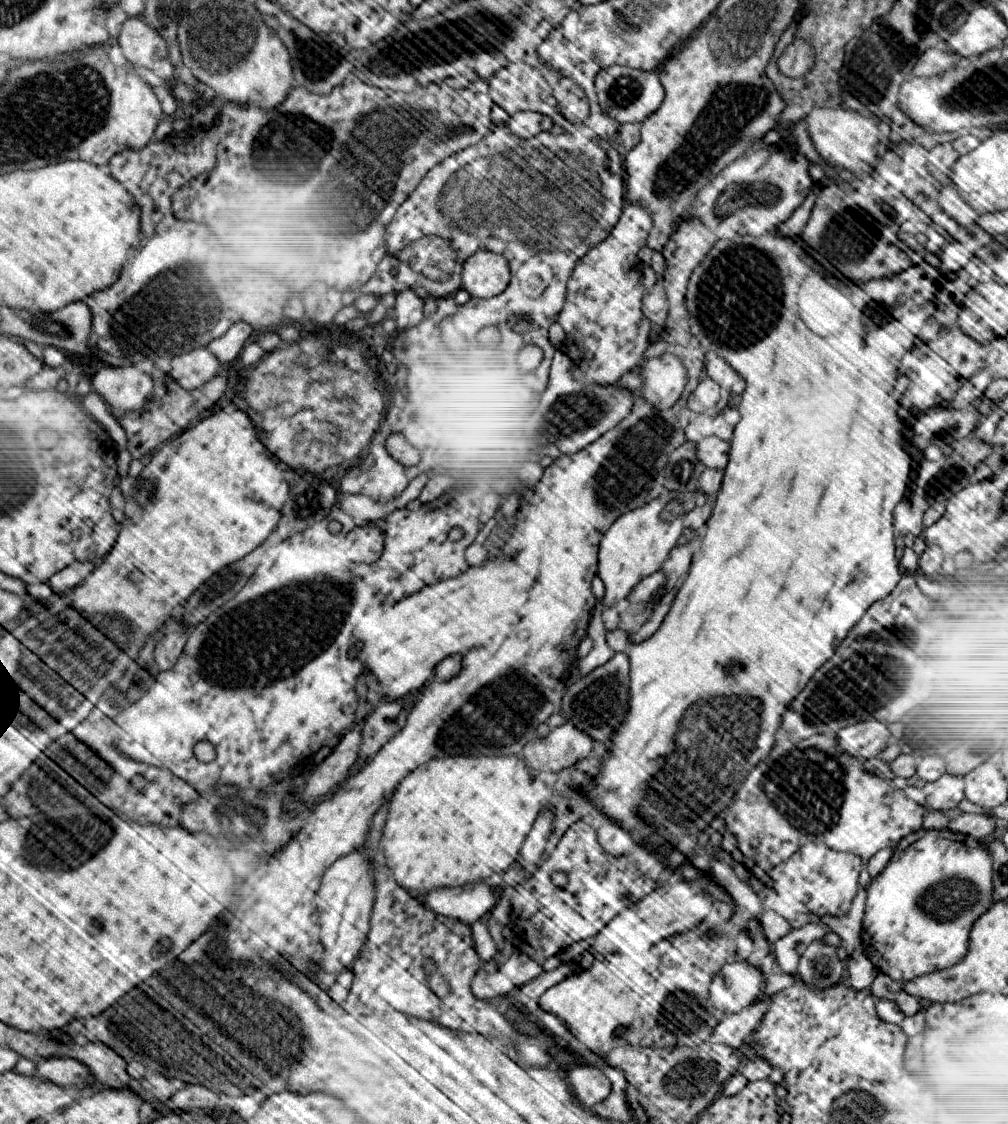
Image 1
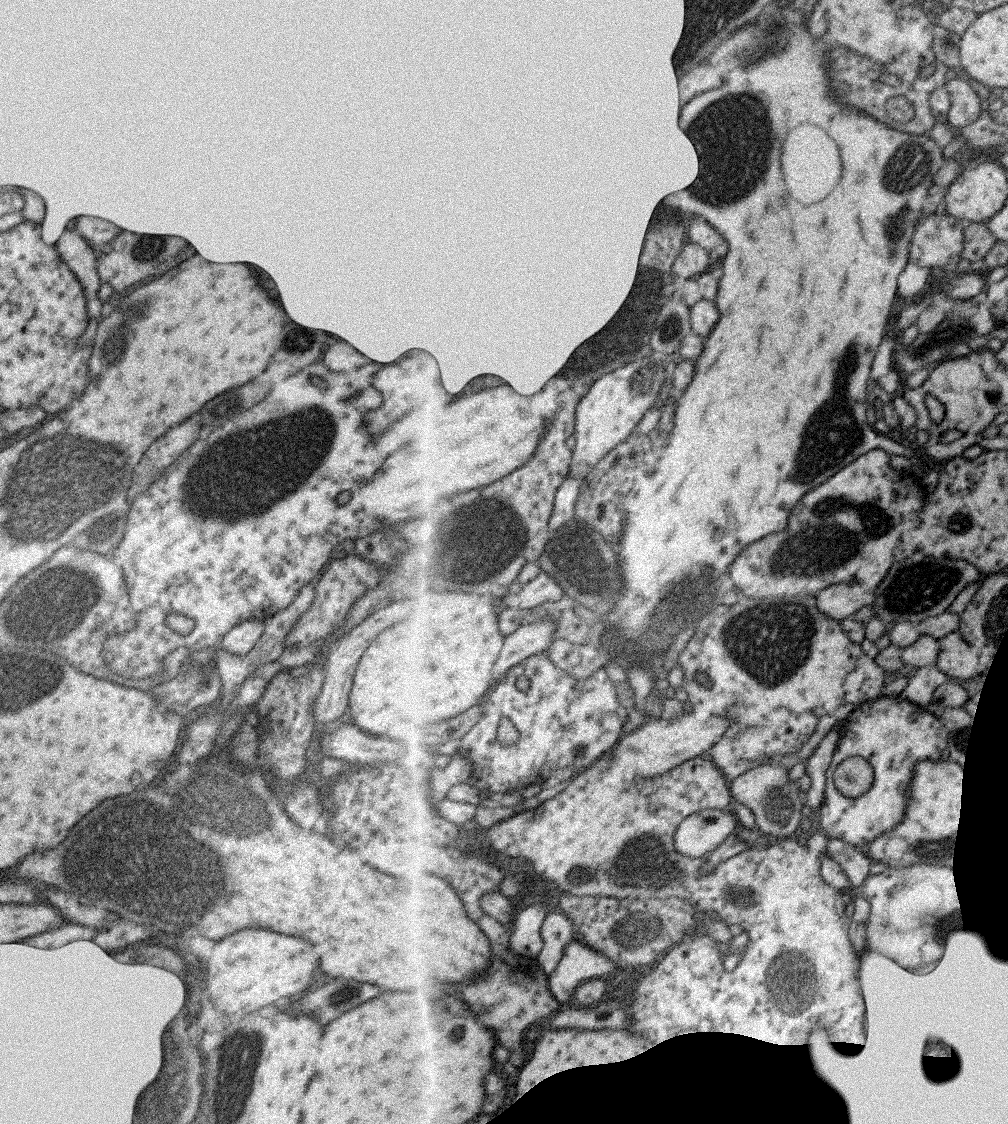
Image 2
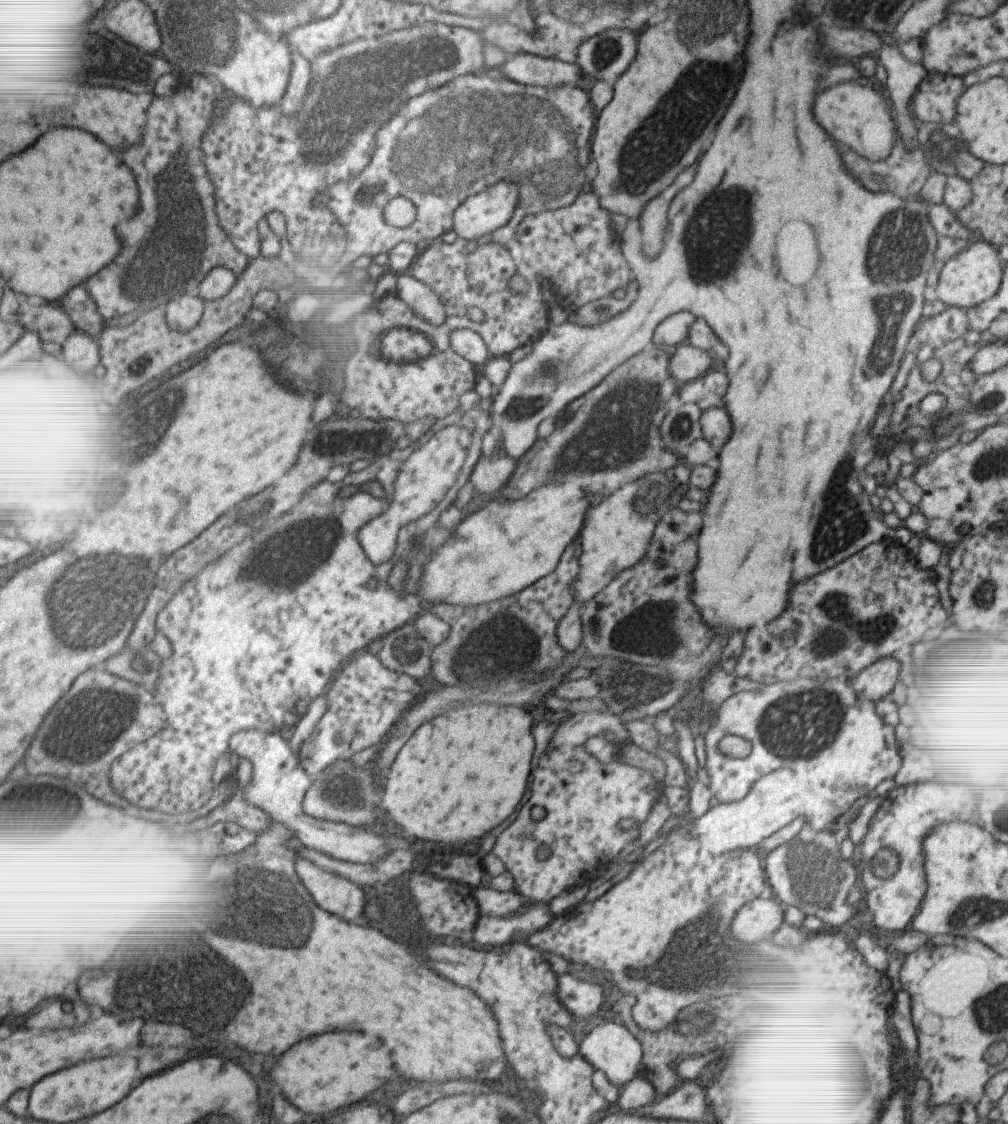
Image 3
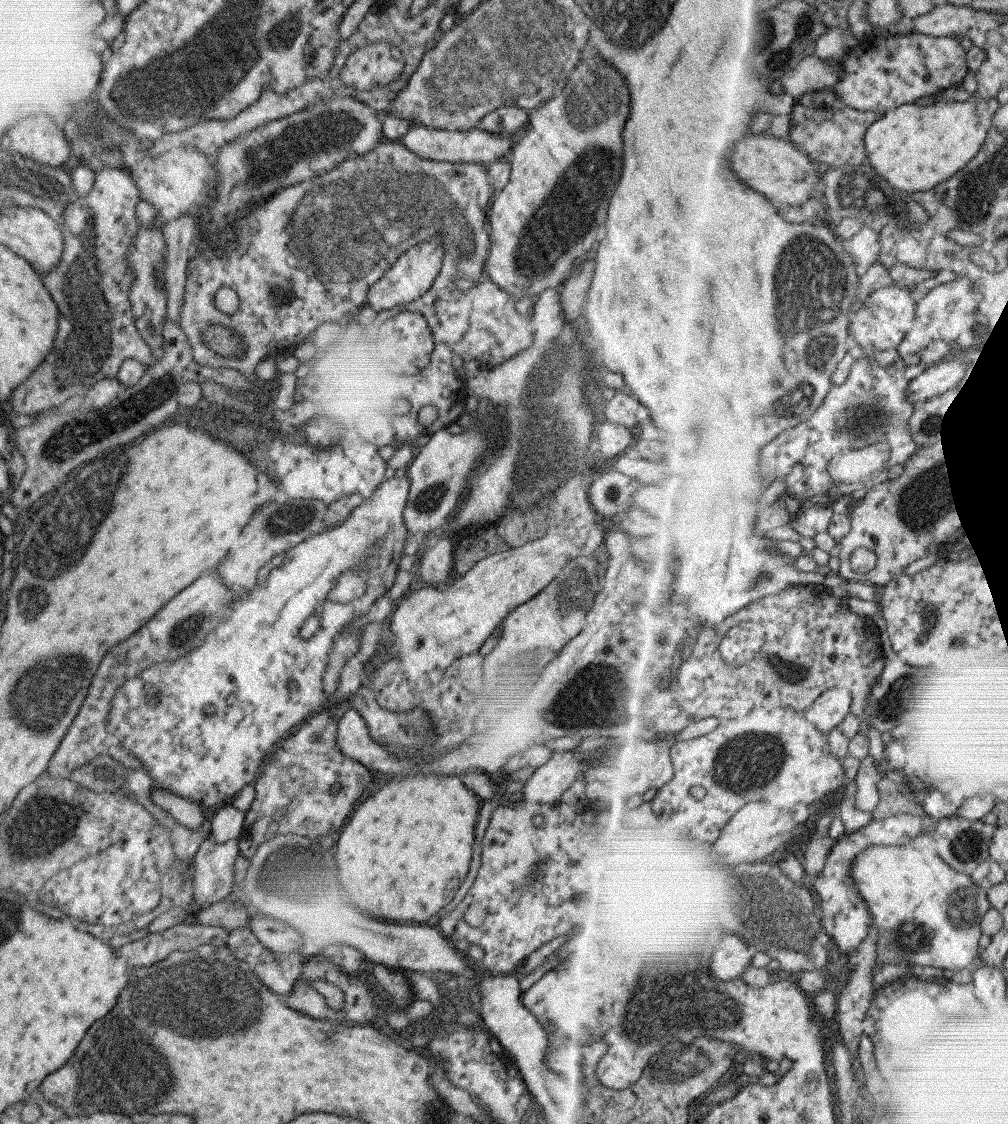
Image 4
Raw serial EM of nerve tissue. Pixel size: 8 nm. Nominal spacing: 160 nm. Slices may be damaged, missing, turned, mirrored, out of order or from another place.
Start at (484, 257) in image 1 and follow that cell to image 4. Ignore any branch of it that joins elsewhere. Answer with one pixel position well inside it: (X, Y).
(412, 275)

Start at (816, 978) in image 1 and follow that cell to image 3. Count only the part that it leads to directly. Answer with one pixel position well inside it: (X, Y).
(808, 873)

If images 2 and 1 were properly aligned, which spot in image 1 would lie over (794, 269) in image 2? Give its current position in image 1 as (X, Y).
(814, 406)

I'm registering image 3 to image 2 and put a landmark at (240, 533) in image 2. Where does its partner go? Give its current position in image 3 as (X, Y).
(255, 648)

